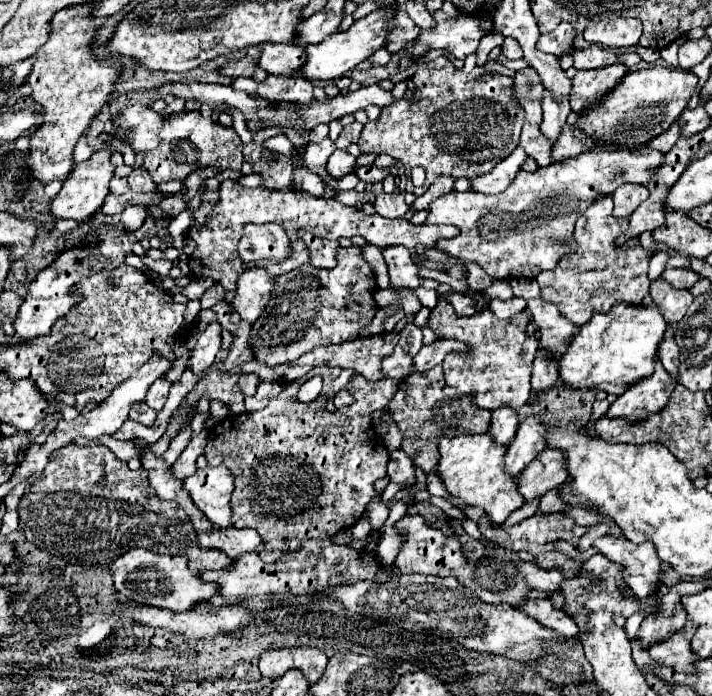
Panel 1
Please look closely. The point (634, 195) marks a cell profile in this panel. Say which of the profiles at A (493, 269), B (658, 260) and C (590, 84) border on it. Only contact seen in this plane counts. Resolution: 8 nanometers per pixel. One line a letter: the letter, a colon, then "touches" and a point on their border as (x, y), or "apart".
A: touches (628, 183)
B: apart
C: apart

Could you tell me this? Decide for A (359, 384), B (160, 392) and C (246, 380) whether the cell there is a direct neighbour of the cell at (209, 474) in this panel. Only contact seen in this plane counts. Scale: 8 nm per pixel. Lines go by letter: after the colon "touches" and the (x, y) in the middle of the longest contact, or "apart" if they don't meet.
A: touches (233, 487)
B: apart
C: apart

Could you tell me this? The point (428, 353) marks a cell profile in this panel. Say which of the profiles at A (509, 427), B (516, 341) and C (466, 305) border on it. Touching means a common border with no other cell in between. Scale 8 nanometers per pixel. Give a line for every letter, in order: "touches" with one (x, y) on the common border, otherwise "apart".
A: apart
B: touches (454, 352)
C: apart

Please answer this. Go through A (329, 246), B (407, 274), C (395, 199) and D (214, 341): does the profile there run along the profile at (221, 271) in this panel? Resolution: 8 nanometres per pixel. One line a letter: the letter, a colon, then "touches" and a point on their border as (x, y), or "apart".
A: touches (316, 235)
B: touches (397, 245)
C: touches (388, 217)
D: apart

